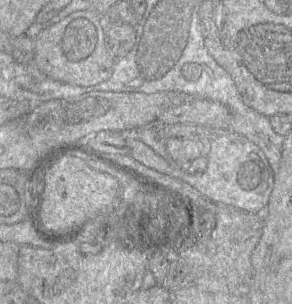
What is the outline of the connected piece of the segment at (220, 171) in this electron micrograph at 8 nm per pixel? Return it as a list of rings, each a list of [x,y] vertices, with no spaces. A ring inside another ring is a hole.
[[[220,132],[208,142],[208,163],[200,176],[187,173],[185,166],[169,163],[133,134],[127,134],[126,139],[134,159],[160,173],[180,178],[212,202],[230,205],[251,214],[262,214],[267,206],[273,189],[273,171],[263,151],[240,134]]]

